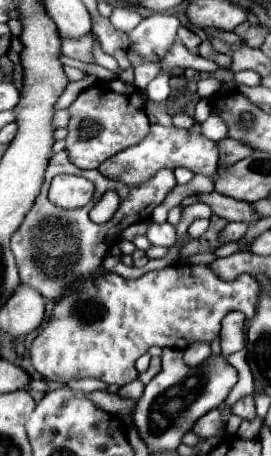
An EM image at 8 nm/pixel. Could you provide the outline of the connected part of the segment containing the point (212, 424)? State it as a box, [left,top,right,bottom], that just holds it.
[193,409,225,437]

